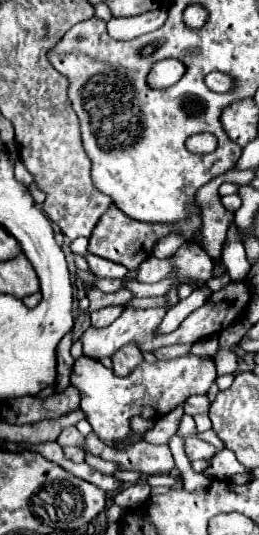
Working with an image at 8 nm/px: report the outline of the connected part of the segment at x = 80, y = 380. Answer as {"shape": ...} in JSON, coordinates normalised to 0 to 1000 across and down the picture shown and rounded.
{"shape":[[[710,664],[656,675],[610,675],[595,682],[541,679],[494,705],[448,705],[432,690],[409,690],[386,675],[309,667],[286,679],[278,720],[309,731],[309,764],[332,772],[363,809],[417,832],[448,832],[510,813],[502,783],[548,776],[556,783],[618,783],[656,772],[695,750],[741,735],[795,735],[834,708],[834,686],[803,667]]]}

